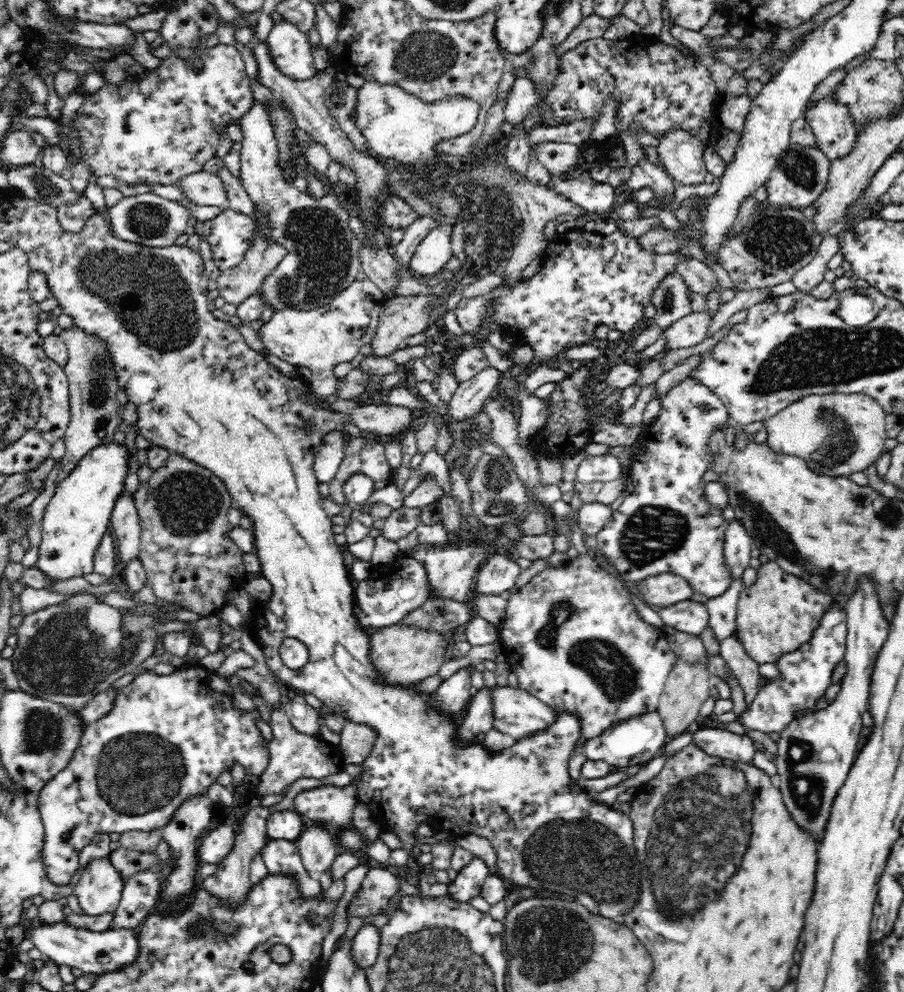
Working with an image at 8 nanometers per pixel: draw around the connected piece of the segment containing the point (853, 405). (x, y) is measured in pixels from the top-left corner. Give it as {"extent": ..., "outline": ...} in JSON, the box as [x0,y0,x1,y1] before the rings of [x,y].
{"extent":[767,394,887,477],"outline":[[[812,394],[792,402],[767,420],[767,442],[776,452],[804,457],[807,465],[820,474],[850,477],[854,472],[866,471],[883,453],[886,442],[884,418],[887,414],[872,399],[864,394]]]}

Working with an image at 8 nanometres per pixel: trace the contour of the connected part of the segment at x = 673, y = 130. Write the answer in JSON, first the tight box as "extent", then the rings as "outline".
{"extent":[657,126,708,184],"outline":[[[670,126],[657,137],[661,164],[672,179],[682,184],[702,184],[708,170],[704,162],[704,143],[693,131]]]}

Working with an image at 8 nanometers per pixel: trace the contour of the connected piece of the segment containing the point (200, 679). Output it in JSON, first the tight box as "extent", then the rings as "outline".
{"extent":[40,666,269,885],"outline":[[[190,666],[176,668],[171,674],[158,675],[155,672],[142,673],[135,675],[134,680],[127,686],[115,691],[112,698],[110,710],[94,722],[91,722],[84,734],[84,740],[80,744],[80,750],[76,758],[72,760],[72,766],[69,766],[64,772],[56,776],[54,780],[46,785],[40,794],[40,813],[45,826],[45,842],[43,844],[43,863],[48,872],[48,877],[52,883],[64,885],[69,884],[72,876],[79,868],[79,856],[81,851],[90,844],[95,836],[118,832],[122,834],[130,831],[150,831],[154,828],[162,828],[164,824],[172,818],[176,808],[185,800],[185,797],[193,793],[207,793],[207,788],[213,784],[216,778],[224,771],[230,770],[234,762],[244,766],[247,775],[260,775],[268,765],[269,755],[267,746],[261,746],[261,734],[256,727],[254,717],[258,716],[257,711],[253,713],[242,709],[232,707],[232,688],[227,682],[227,678],[219,677],[210,670],[202,666]]]}

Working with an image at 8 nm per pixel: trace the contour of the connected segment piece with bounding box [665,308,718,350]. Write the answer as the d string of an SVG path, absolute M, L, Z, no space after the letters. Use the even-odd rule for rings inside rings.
M706 308L702 312L693 312L674 324L670 330L666 330L667 350L692 348L692 346L702 344L710 336L708 332L710 332L710 326L714 322L717 310L718 308L714 310Z

